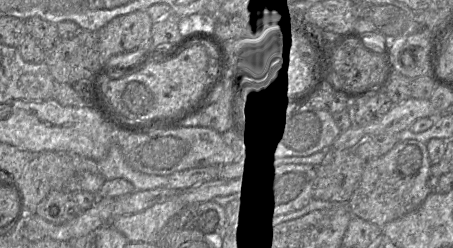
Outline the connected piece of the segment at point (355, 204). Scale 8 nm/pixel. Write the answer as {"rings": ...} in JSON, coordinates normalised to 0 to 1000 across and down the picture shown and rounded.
{"rings":[[[918,565],[883,569],[848,629],[808,653],[797,726],[766,823],[779,875],[843,919],[921,843],[949,782],[945,722],[954,661],[943,581]]]}

